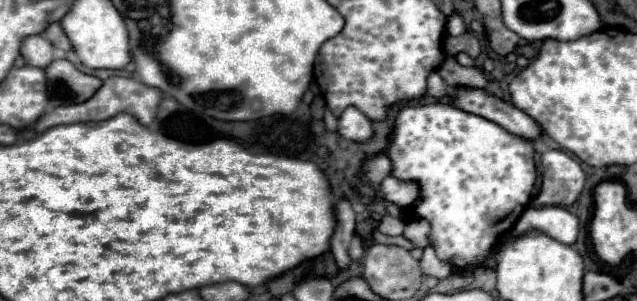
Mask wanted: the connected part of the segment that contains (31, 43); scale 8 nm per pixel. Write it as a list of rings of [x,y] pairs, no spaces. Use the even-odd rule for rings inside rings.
[[[44,35],[24,37],[20,53],[26,59],[26,65],[32,67],[48,67],[54,61],[54,47],[48,39],[44,39]]]

